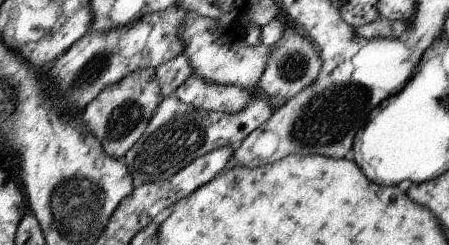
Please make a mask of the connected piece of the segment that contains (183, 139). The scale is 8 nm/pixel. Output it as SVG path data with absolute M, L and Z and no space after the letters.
M256 91L251 103L235 114L197 110L194 106L181 102L176 96L164 97L146 132L125 154L122 161L135 187L145 182L162 181L208 152L221 147L238 149L243 140L267 122L273 113L268 98L259 91Z

